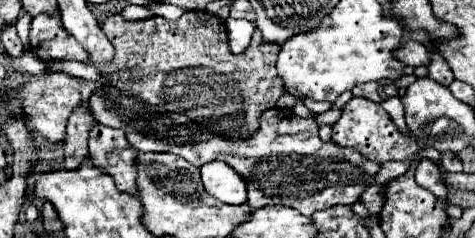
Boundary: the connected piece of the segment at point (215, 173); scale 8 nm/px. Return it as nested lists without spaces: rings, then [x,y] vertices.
[[[207,162],[201,166],[201,182],[207,194],[225,204],[243,204],[247,198],[245,182],[225,162]]]

